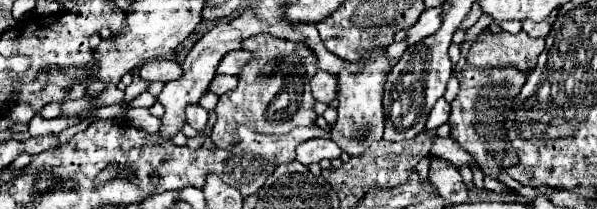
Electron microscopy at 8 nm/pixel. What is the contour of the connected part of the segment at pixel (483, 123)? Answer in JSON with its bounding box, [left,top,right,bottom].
[451,62,527,178]

